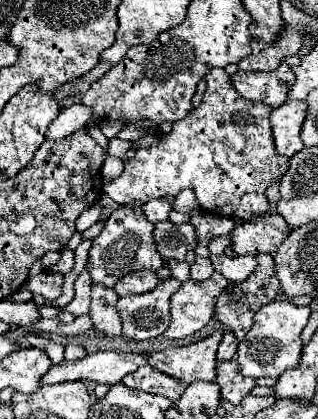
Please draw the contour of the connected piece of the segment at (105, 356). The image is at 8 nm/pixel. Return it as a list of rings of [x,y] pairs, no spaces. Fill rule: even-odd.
[[[97,351],[85,355],[77,361],[63,361],[51,365],[43,375],[39,385],[55,385],[65,381],[97,381],[105,385],[117,385],[127,373],[147,365],[147,357],[139,353],[117,353],[117,351]]]

